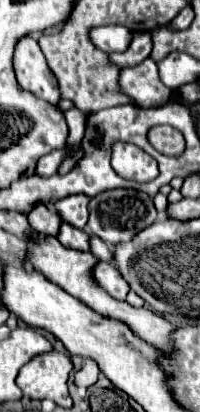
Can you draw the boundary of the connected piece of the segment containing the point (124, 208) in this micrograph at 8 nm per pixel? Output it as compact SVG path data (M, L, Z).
M117 188L117 190L101 192L95 198L91 198L89 222L85 226L85 232L99 236L109 246L115 246L119 242L131 240L131 236L135 236L143 228L151 226L155 220L157 220L157 210L153 206L153 200L145 192L131 190L131 188Z

